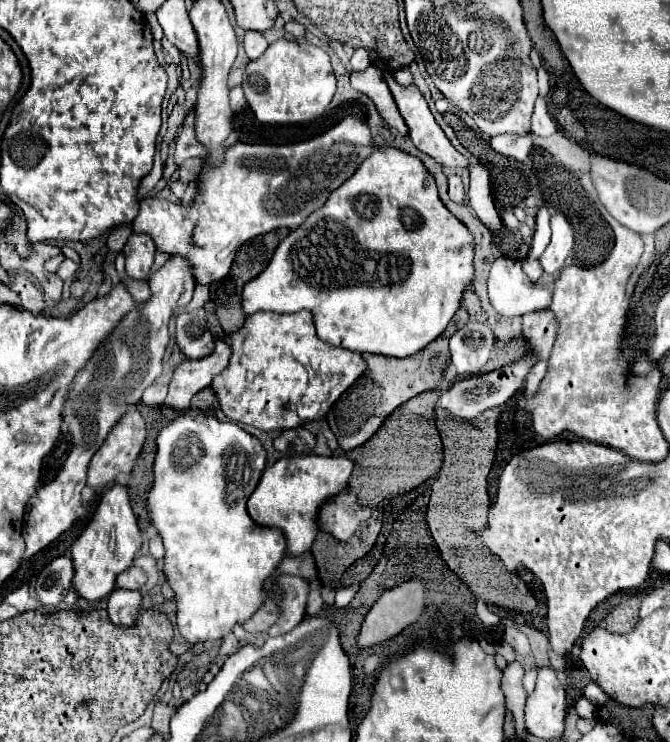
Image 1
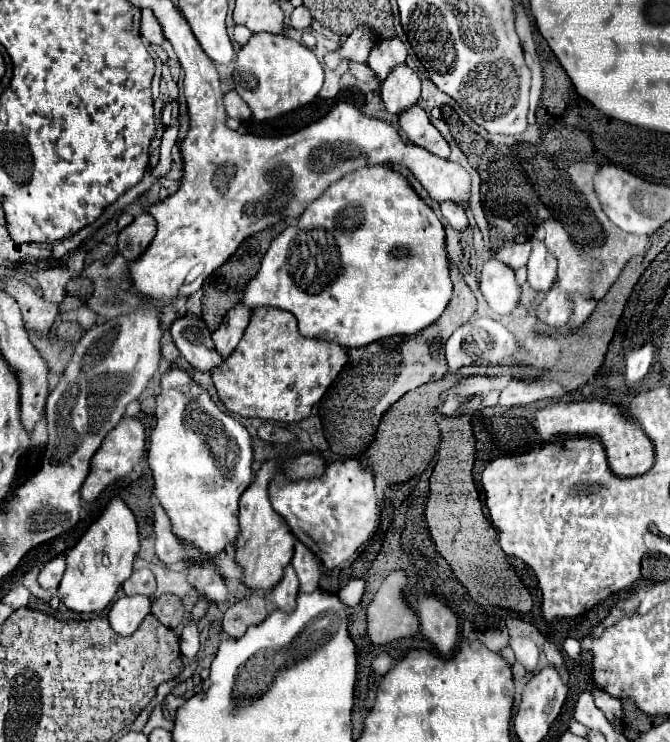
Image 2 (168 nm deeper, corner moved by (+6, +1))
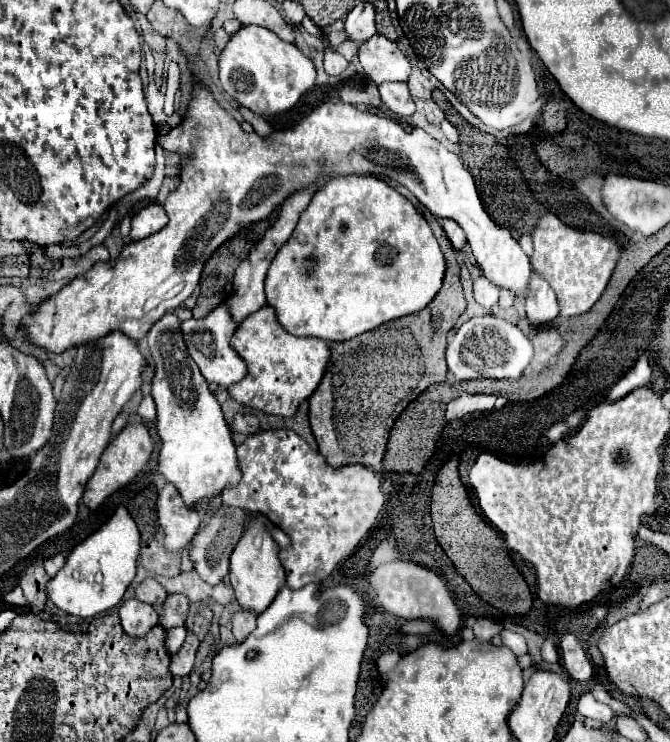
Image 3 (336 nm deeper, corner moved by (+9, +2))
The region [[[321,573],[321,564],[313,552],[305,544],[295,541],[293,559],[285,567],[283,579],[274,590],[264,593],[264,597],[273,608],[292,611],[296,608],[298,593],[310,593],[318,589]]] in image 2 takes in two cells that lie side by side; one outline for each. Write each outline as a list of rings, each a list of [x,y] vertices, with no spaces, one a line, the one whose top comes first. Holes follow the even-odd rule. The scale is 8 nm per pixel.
[[[295,541],[291,564],[296,571],[300,583],[298,593],[310,593],[318,589],[322,573],[321,564],[315,558],[313,552],[300,541]]]
[[[290,563],[285,567],[283,579],[274,590],[264,593],[269,604],[278,610],[292,611],[296,608],[298,588],[300,586],[295,569]]]

